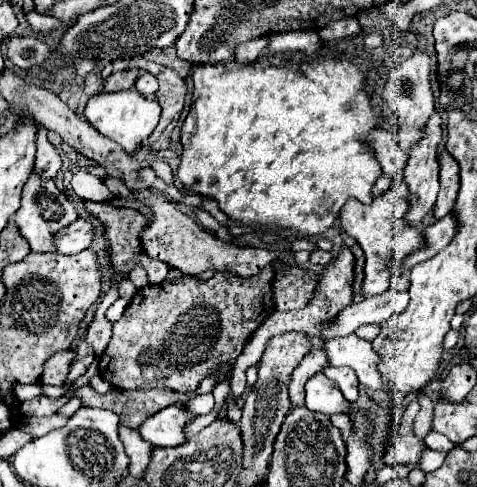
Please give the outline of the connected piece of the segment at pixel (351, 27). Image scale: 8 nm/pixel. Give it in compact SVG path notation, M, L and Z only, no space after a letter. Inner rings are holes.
M343 18L343 20L337 20L337 22L331 22L329 26L321 28L319 30L319 36L325 40L325 42L339 42L343 38L349 38L353 34L361 32L361 26L357 24L355 18Z

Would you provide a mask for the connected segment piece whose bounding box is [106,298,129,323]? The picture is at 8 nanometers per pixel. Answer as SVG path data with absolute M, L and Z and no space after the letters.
M119 298L106 311L106 318L112 323L117 321L122 316L128 304L127 300Z

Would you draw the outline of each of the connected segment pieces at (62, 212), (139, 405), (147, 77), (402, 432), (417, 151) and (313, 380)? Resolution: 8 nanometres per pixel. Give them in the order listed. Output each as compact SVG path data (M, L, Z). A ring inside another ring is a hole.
M33 170L27 180L27 186L23 186L21 208L15 214L15 224L19 232L23 232L23 238L29 242L31 252L53 250L53 244L51 244L53 234L69 226L73 220L77 220L77 212L73 204L67 200L67 196L59 192L59 188L55 186L55 180L39 180L39 174Z
M89 354L89 356L85 356L85 360L83 360L83 358L77 358L77 360L71 364L69 376L67 376L67 380L63 382L65 396L79 398L81 404L83 404L83 406L89 406L89 408L107 408L107 410L113 410L113 412L119 416L121 424L127 426L127 428L139 428L139 424L143 424L143 420L149 418L149 416L153 416L155 412L159 412L159 410L171 406L173 402L183 402L183 400L187 400L187 394L177 394L177 392L171 392L171 390L165 390L165 388L163 388L163 390L157 390L157 388L155 388L155 390L131 390L131 392L121 392L121 390L117 390L117 392L111 392L111 394L99 394L99 392L95 392L91 386L75 388L77 378L89 368L89 364L93 362L93 358L95 358L95 356Z
M141 74L133 88L135 88L139 94L147 96L147 98L155 98L155 92L157 92L157 78L151 76L151 74Z
M413 400L411 404L407 404L401 416L401 424L397 424L387 440L387 448L385 448L385 464L407 464L407 466L415 466L419 462L419 456L425 448L425 442L415 438L413 434L413 418L419 410L417 400Z
M435 112L425 126L425 136L409 152L405 168L405 184L409 186L409 224L421 224L423 216L433 208L439 192L437 144L441 142L441 118Z
M323 372L311 376L305 384L305 406L315 412L333 414L333 412L349 412L351 402L347 402L333 380L329 380Z

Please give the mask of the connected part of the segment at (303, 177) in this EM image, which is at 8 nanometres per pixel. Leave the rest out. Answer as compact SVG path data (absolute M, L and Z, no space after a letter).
M269 56L261 58L253 64L237 64L237 62L225 62L225 64L215 64L215 66L193 66L191 68L191 78L193 78L193 104L191 110L181 126L181 164L177 168L177 178L183 182L187 188L193 187L195 194L201 196L211 196L219 202L219 208L231 218L241 224L257 224L257 226L267 226L267 228L281 228L281 230L291 230L293 234L301 236L315 236L323 234L333 226L333 222L339 216L339 210L343 208L345 200L355 196L363 204L371 202L371 188L375 180L381 174L379 162L373 158L365 138L371 128L379 124L379 116L371 110L369 96L363 90L365 76L361 70L349 62L341 60L331 60L331 58L317 58L317 60L291 60L291 58L281 58L281 56Z

